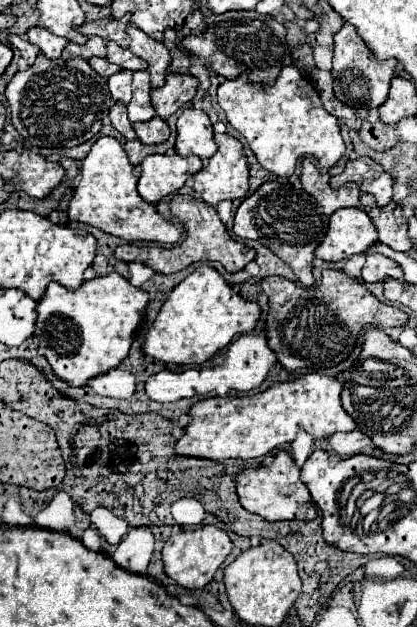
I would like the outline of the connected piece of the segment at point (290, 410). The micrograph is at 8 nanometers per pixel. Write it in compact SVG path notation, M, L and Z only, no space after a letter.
M309 373L289 383L273 383L269 389L255 393L251 397L249 395L247 397L227 395L227 397L203 399L189 409L191 421L185 429L185 435L177 441L175 453L187 455L187 457L205 457L213 461L223 461L229 457L253 459L253 457L261 457L269 453L271 449L275 449L281 443L291 443L299 431L307 431L315 439L325 439L327 435L337 433L337 431L353 431L355 421L341 407L341 399L339 399L341 389L343 385L335 377L323 377L319 373Z

